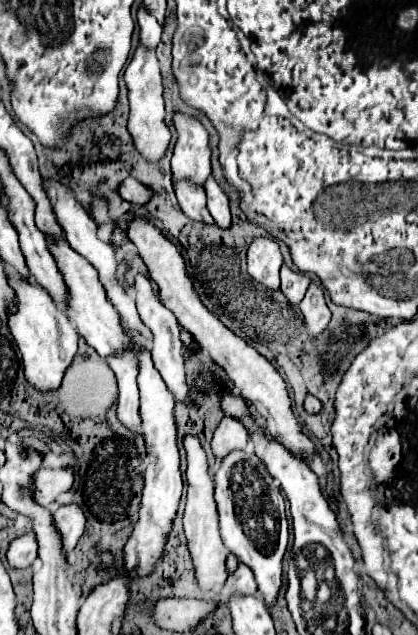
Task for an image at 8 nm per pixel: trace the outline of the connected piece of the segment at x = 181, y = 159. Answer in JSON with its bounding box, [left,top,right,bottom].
[171,112,211,186]

